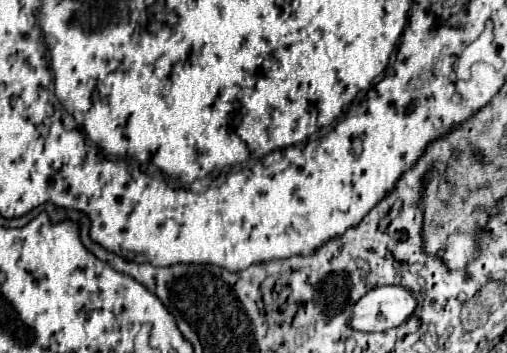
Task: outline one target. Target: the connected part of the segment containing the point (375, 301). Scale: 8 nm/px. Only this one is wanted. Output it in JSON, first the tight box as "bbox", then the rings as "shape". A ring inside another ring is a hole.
{"bbox":[349,285,417,331],"shape":[[[399,285],[375,287],[355,305],[349,325],[357,331],[387,331],[399,327],[417,309],[415,295]]]}

